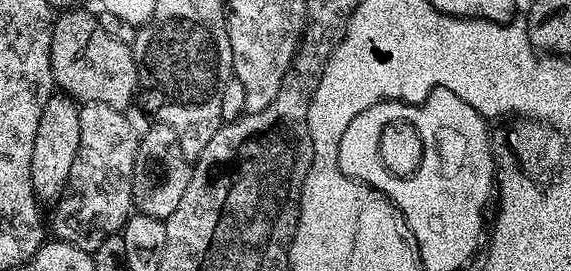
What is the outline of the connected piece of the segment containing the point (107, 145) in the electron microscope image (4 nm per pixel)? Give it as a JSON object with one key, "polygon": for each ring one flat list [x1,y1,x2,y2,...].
{"polygon":[[93,102,92,104,84,104,79,109,79,117,81,118,81,138,77,146,77,158,73,158,73,167,69,169,69,182,63,191,63,197,59,199,58,204,54,205,52,216,49,216,49,228,53,233,54,239,64,240,66,244,77,246,81,250,89,253,95,253,97,246,101,246,101,242,105,242,105,238,122,233,123,223,133,215,133,205,131,203,131,179,133,178,133,158,137,158,137,146,139,145,140,133,135,132,135,128,126,120,124,113,120,109,113,106,105,106,101,102]]}

